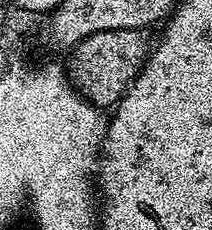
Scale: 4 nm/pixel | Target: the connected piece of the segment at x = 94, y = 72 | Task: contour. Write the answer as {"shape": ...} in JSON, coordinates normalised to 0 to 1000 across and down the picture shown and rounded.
{"shape":[[[665,122],[627,130],[476,130],[476,148],[420,148],[349,209],[330,213],[335,283],[311,283],[307,309],[316,343],[335,352],[335,378],[420,448],[448,457],[472,478],[519,474],[561,448],[561,435],[599,400],[599,378],[646,339],[646,322],[675,300],[675,278],[693,248],[712,239],[722,204],[717,161],[693,161],[698,143]]]}

